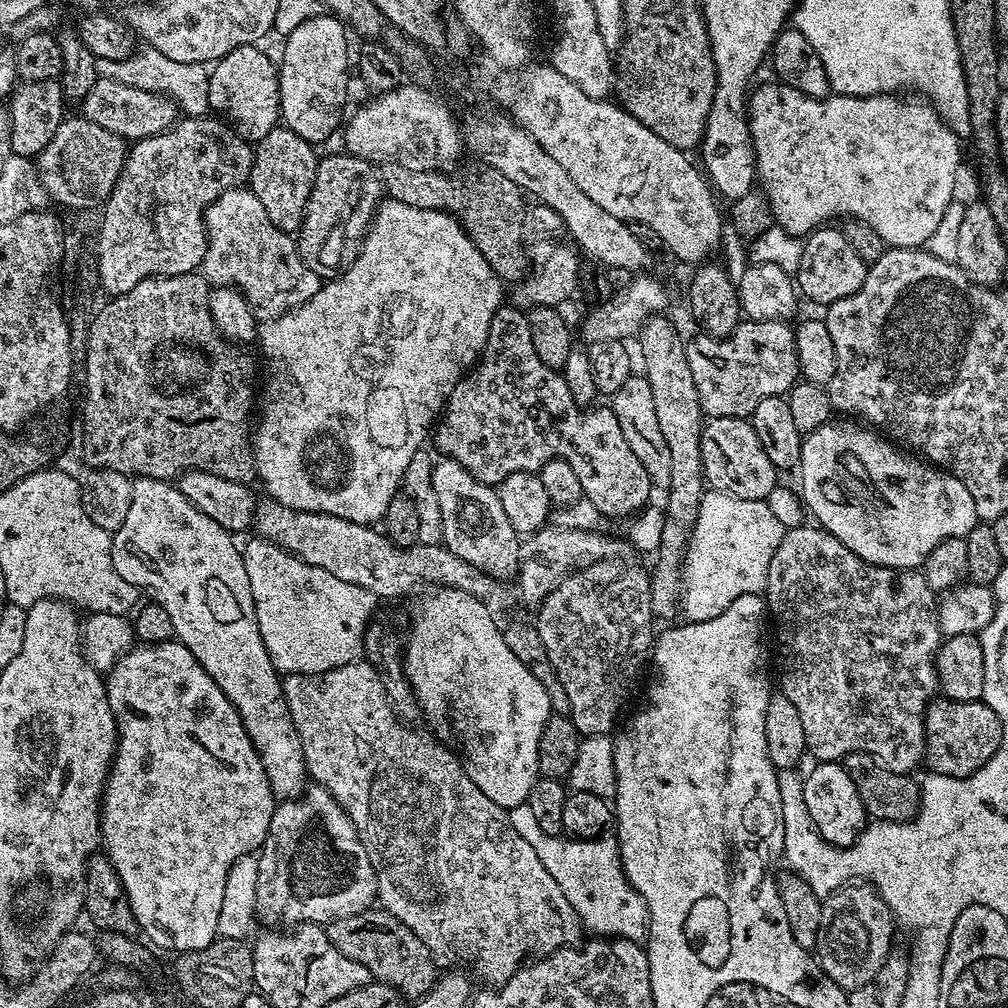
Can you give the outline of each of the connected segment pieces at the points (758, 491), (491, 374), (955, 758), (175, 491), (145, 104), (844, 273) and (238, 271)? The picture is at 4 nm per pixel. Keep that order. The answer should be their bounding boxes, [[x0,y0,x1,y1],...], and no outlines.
[[701,416,778,501],[434,306,654,518],[924,699,1002,778],[111,476,306,798],[80,77,180,142],[794,226,869,306],[202,187,322,317]]

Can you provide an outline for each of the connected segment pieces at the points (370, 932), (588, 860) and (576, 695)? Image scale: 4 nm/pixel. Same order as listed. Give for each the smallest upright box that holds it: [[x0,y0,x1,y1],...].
[[326,910,438,997],[512,820,648,941],[534,558,654,737]]

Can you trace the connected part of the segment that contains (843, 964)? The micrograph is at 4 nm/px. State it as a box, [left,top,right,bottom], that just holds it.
[814,886,893,990]

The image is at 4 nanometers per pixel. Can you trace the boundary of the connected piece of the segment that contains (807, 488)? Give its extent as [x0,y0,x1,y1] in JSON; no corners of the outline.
[798,422,977,570]

